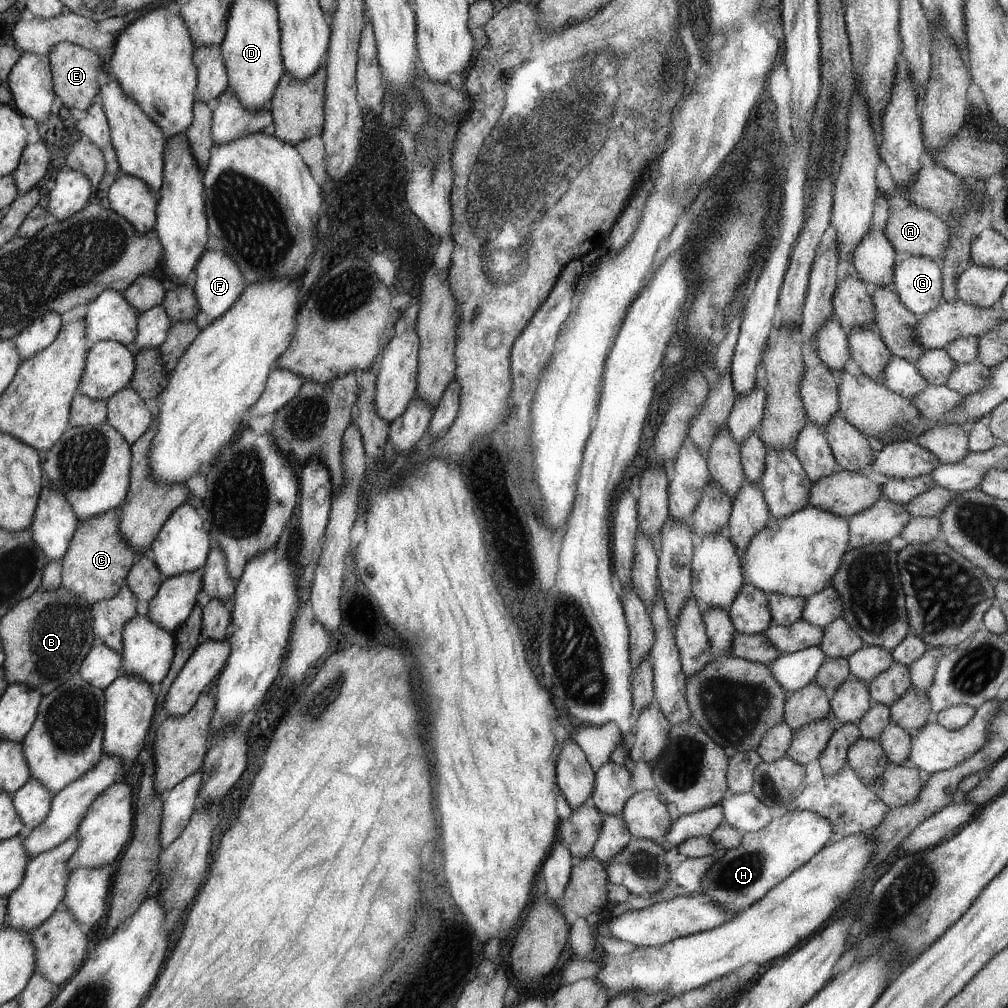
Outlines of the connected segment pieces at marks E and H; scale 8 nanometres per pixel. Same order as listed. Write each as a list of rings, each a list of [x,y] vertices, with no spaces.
[[[60,42],[50,50],[48,57],[51,62],[51,74],[55,78],[56,96],[62,98],[62,104],[68,109],[87,110],[92,104],[92,98],[100,90],[100,58],[94,50],[87,50],[70,44],[70,42]]]
[[[788,812],[782,818],[772,820],[768,827],[742,834],[741,844],[733,850],[720,850],[712,868],[704,876],[702,894],[716,900],[728,912],[737,915],[761,900],[780,880],[804,867],[812,856],[831,844],[835,830],[832,822],[814,812]]]

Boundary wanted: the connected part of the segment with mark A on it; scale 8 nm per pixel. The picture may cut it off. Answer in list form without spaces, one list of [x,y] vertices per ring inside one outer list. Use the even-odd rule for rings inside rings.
[[[894,202],[889,209],[888,224],[883,232],[890,238],[891,244],[898,253],[910,253],[913,256],[924,256],[931,260],[943,262],[944,250],[948,248],[949,223],[928,210],[920,208],[914,202]]]

